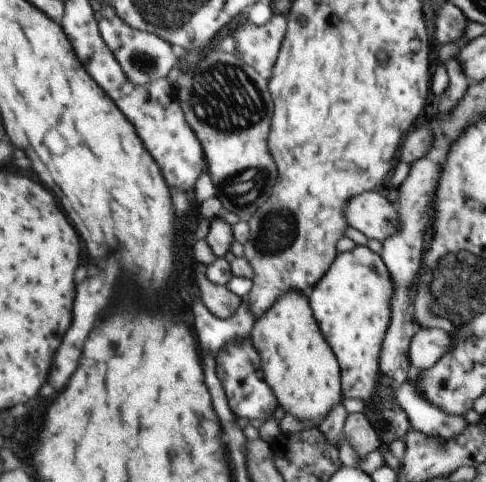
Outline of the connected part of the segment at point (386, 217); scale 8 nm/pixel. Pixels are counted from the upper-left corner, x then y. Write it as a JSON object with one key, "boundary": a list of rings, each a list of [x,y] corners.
{"boundary":[[[376,190],[355,196],[353,202],[345,206],[345,218],[351,228],[359,230],[367,239],[379,242],[395,234],[399,222],[395,204],[389,204]]]}

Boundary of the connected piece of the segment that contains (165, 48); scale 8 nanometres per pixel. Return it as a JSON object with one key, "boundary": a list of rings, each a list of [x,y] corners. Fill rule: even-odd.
{"boundary":[[[118,14],[113,17],[100,16],[99,23],[101,34],[104,35],[105,42],[121,63],[126,78],[128,76],[129,80],[137,86],[145,86],[149,82],[167,78],[171,70],[177,66],[179,58],[175,56],[171,48],[172,44],[157,34],[129,26]]]}

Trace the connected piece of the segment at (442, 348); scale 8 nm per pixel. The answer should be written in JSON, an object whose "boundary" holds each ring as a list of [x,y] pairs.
{"boundary":[[[419,327],[408,344],[408,361],[413,372],[432,367],[437,359],[450,347],[451,335],[439,329]]]}

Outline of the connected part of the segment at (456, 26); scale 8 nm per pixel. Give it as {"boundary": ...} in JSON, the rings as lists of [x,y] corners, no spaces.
{"boundary":[[[445,1],[437,8],[436,12],[434,37],[441,45],[455,43],[462,37],[467,20],[464,14],[449,1]]]}

